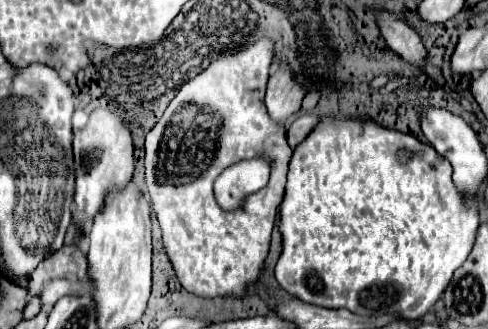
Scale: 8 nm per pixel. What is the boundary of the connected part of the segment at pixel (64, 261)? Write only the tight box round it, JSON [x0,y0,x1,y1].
[29,245,91,309]

